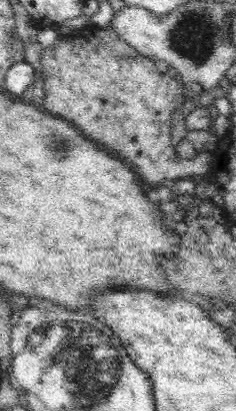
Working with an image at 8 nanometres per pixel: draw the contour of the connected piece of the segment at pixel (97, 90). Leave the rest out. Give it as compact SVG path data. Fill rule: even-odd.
M89 26L81 31L63 32L61 41L54 48L43 50L39 72L45 81L44 109L50 115L58 116L70 122L88 140L92 140L110 153L115 159L126 163L136 178L149 188L164 180L180 180L193 178L199 180L209 172L214 157L207 150L199 152L195 159L181 159L171 145L172 113L180 103L185 103L184 91L174 77L162 75L152 60L142 56L124 42L114 28Z

